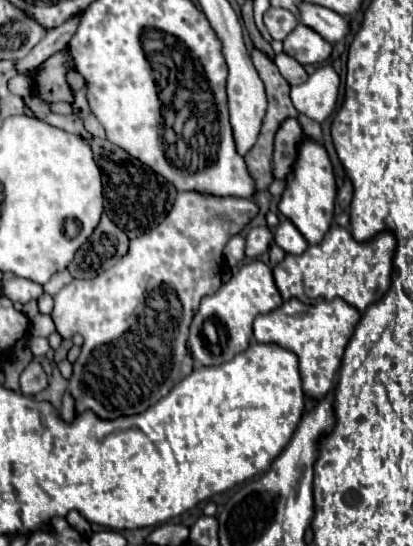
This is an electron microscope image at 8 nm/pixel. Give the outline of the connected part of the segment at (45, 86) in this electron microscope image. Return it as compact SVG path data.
M59 51L53 57L49 57L37 71L35 71L35 87L37 93L53 103L53 101L71 101L71 93L67 87L67 69L63 61L69 57L69 51Z

